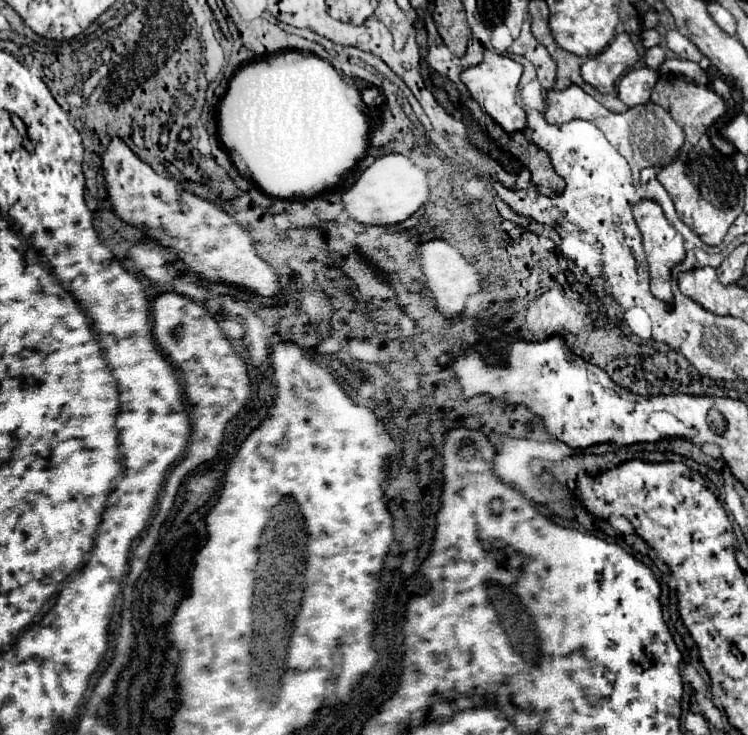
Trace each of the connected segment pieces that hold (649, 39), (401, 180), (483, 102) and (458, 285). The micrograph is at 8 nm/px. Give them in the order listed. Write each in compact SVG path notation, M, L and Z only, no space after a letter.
M649 28L649 30L643 30L641 32L641 44L645 46L645 48L653 48L653 46L657 46L661 42L661 34L655 30L655 28Z
M387 154L379 156L343 194L343 204L347 214L361 224L399 224L411 218L429 198L427 174L417 168L407 156Z
M485 50L483 54L483 62L469 66L461 72L461 80L467 86L467 90L471 92L473 100L505 130L505 132L517 132L523 130L527 126L525 120L525 112L523 108L515 102L515 94L517 94L517 84L519 78L523 74L523 66L515 60L511 60L509 56L497 54L495 50Z
M429 240L421 244L421 268L425 274L425 286L435 300L435 308L439 310L441 316L445 316L451 322L455 322L465 312L463 302L459 302L459 296L471 296L481 292L483 288L481 274L477 272L477 268L469 264L461 256L461 252L445 240Z

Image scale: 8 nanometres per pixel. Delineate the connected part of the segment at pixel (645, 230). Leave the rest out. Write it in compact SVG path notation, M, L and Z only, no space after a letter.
M641 200L631 210L633 210L635 222L641 230L643 244L645 244L645 254L647 254L647 262L649 262L649 274L651 274L651 292L655 298L659 298L663 302L671 302L673 300L673 292L671 292L671 284L669 284L671 268L685 258L685 246L683 246L685 240L675 230L675 226L671 226L671 222L667 222L667 218L657 202Z

